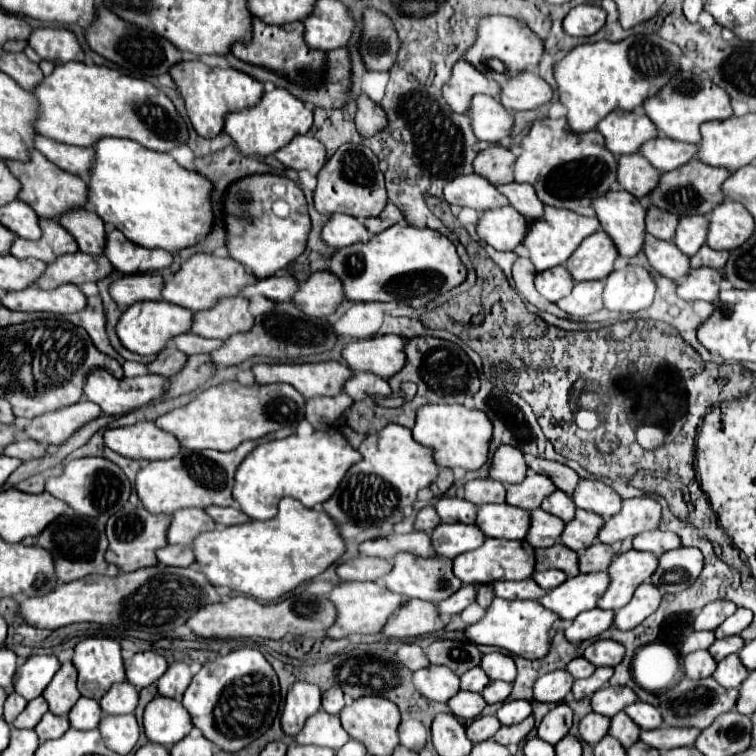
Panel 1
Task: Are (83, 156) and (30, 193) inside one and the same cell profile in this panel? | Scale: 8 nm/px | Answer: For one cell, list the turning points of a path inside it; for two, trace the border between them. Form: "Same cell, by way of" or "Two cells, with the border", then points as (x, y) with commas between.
Two cells, with the border (33, 148), (39, 150), (50, 162), (56, 164), (58, 168), (63, 168), (66, 172), (76, 174), (76, 176), (85, 180)

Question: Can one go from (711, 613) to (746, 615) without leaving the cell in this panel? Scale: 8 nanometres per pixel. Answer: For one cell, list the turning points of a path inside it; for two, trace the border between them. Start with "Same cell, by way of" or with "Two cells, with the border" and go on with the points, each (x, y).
Two cells, with the border (714, 631), (726, 618), (734, 614), (737, 607)

